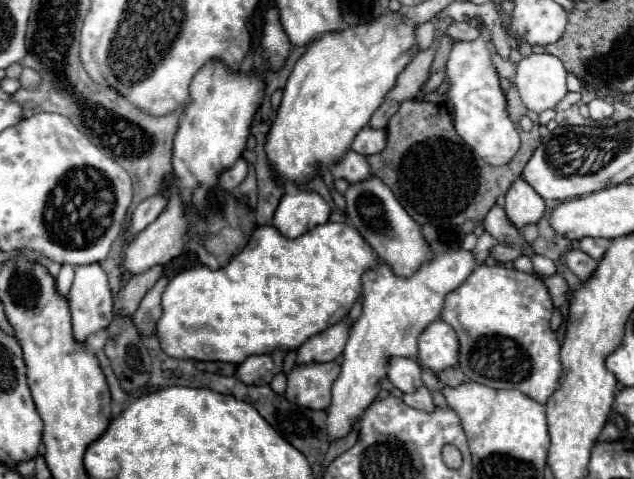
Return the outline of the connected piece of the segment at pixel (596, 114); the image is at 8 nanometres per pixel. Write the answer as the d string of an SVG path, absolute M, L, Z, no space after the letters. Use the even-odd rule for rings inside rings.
M592 100L588 104L588 108L590 108L590 118L596 120L596 122L600 122L604 118L610 118L612 112L614 112L614 106L608 104L608 102L604 102L604 100Z

